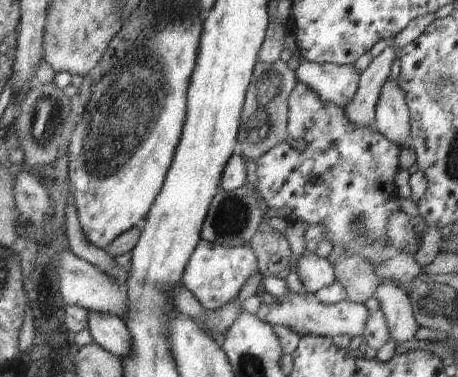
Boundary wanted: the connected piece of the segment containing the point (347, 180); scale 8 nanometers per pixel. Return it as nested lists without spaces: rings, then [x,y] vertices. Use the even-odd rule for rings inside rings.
[[[296,82],[287,98],[286,132],[289,142],[274,144],[264,152],[256,164],[257,194],[262,197],[267,208],[278,210],[287,224],[304,222],[304,224],[326,224],[323,236],[330,246],[340,246],[343,254],[358,254],[372,267],[382,264],[387,258],[382,252],[374,250],[374,242],[386,242],[386,222],[391,214],[398,212],[396,206],[397,192],[394,186],[394,172],[399,168],[398,146],[386,140],[374,126],[356,128],[350,126],[344,118],[343,109],[336,104],[322,102],[316,92]]]

